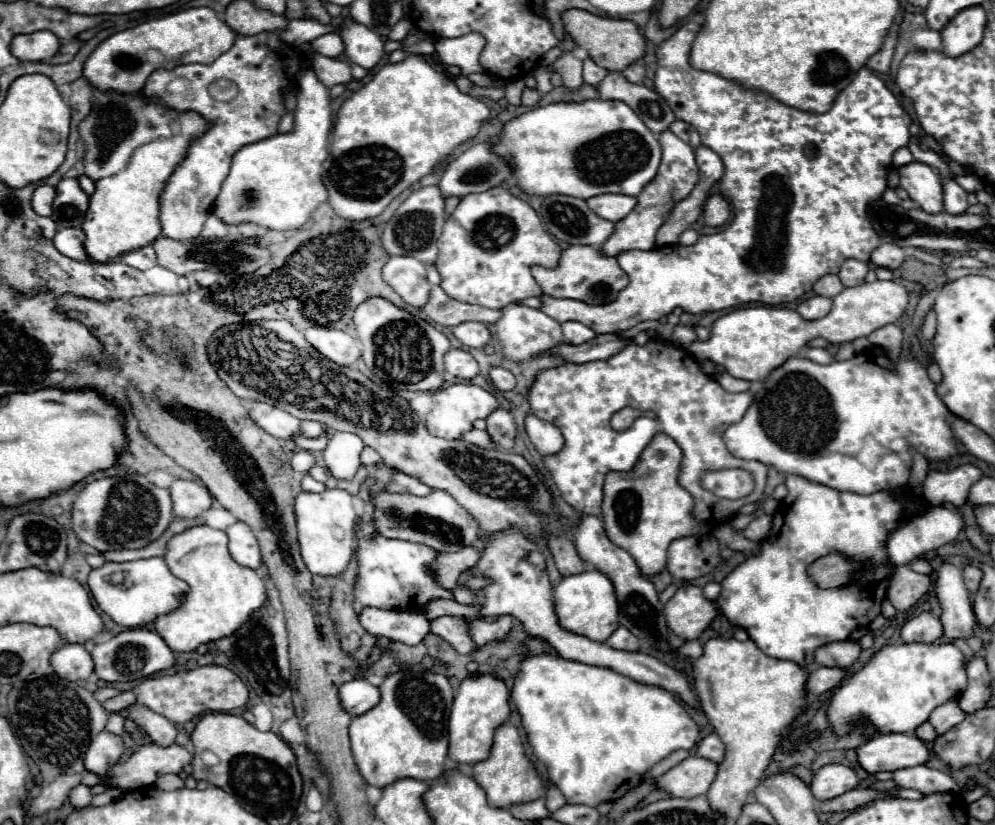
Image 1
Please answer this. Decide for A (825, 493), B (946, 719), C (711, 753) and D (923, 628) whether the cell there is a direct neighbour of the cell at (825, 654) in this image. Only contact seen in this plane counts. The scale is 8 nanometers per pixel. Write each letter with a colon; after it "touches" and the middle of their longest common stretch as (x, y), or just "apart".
A: touches (824, 645)
B: apart
C: apart
D: apart

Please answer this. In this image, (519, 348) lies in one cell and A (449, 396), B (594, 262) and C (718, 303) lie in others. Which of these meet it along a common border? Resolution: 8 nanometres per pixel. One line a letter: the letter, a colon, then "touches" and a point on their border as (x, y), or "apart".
A: apart
B: apart
C: touches (549, 315)

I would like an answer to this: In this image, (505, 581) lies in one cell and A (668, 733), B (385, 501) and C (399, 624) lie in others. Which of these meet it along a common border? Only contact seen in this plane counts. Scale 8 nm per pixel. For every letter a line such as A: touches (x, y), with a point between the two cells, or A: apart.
A: touches (620, 673)
B: touches (474, 539)
C: apart

